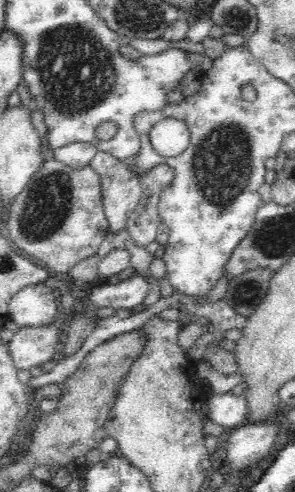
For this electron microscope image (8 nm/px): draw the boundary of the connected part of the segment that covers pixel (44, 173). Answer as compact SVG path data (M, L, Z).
M46 160L40 169L26 184L24 190L16 196L5 221L9 229L9 239L14 250L38 258L50 272L69 273L84 258L96 255L102 240L111 236L108 230L108 219L102 206L102 185L100 176L94 168L70 168L62 162Z

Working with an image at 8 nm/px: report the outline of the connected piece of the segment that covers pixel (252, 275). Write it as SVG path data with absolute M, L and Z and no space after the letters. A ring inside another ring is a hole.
M262 267L241 272L229 282L224 300L237 314L247 317L268 292L272 275L270 269Z

